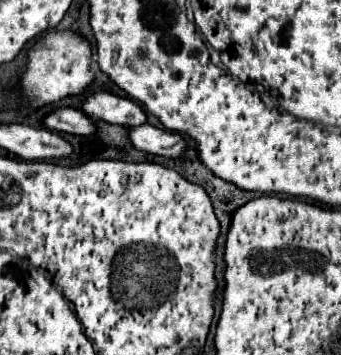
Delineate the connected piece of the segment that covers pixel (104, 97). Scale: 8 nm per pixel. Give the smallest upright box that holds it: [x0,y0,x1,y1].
[81,92,145,126]

